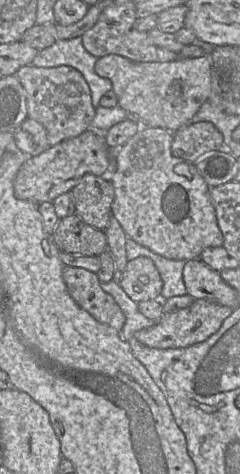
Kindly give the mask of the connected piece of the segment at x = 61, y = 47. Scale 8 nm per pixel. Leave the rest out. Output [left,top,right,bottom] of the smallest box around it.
[30,37,112,108]

